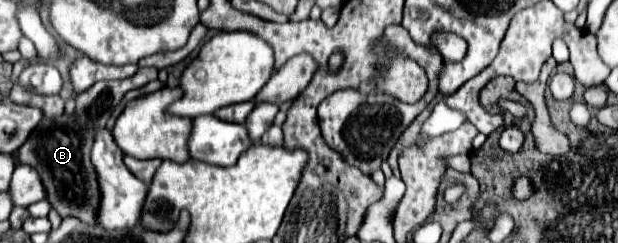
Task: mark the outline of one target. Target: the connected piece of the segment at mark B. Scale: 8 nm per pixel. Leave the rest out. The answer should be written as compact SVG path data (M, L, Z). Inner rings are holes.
M156 67L138 69L134 77L122 81L98 81L84 93L76 95L76 111L72 115L64 113L56 119L42 119L38 127L30 133L24 145L18 149L18 163L30 165L38 171L40 181L46 189L46 199L52 209L64 217L76 217L80 221L88 221L88 225L96 225L96 217L100 211L100 185L90 161L92 141L96 141L96 131L106 127L114 107L122 101L124 93L130 89L144 87L148 81L158 77Z

